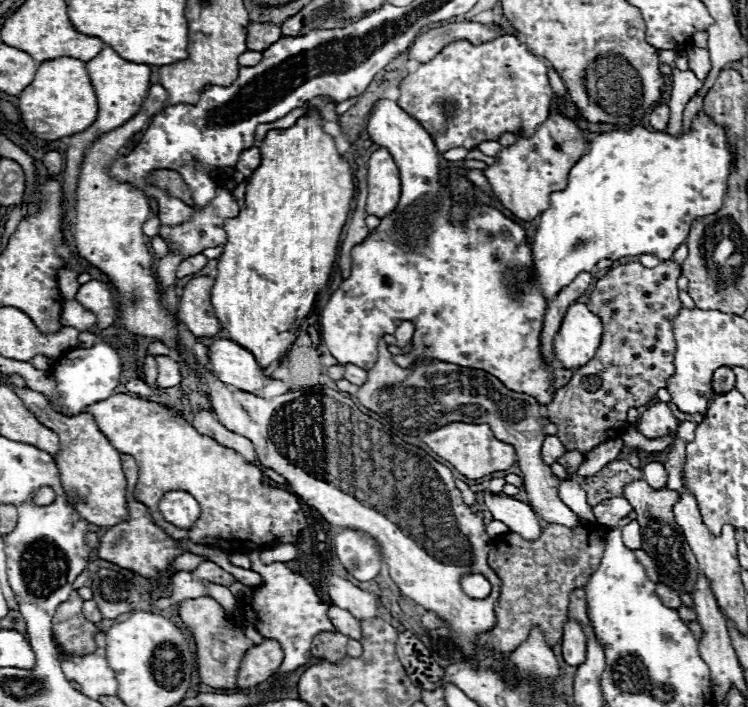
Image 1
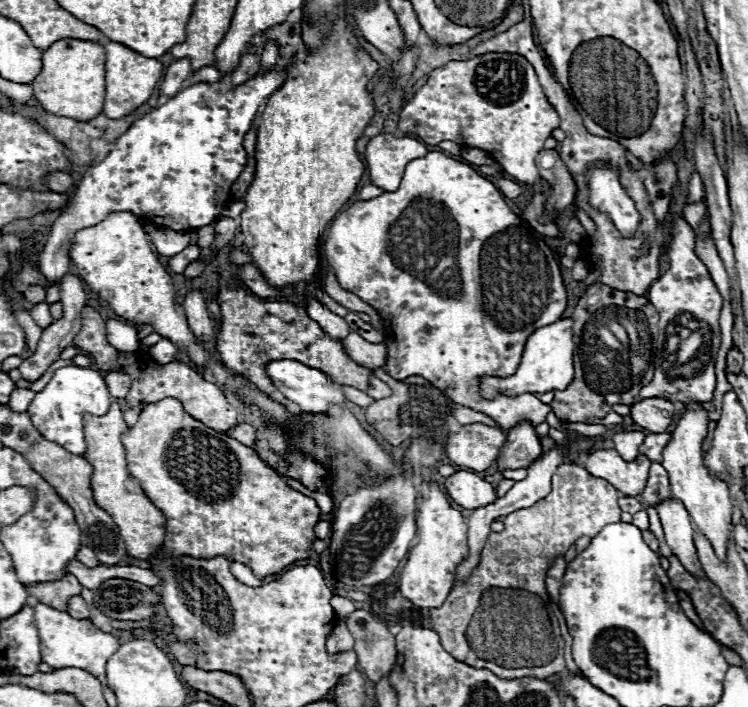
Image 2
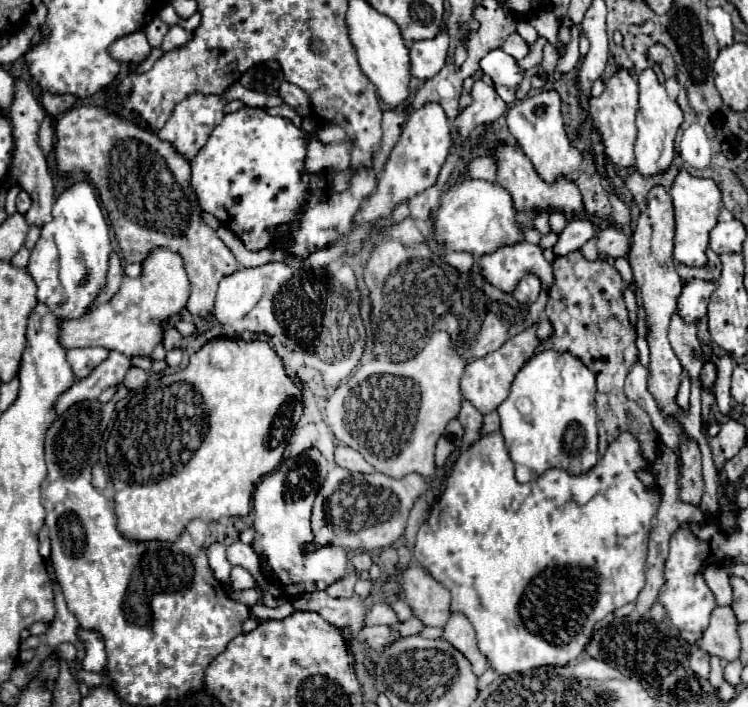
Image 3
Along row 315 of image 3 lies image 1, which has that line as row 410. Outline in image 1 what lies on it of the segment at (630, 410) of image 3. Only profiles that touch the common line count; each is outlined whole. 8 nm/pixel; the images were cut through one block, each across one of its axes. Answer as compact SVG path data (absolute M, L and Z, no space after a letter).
M666 260L654 268L646 268L640 262L632 262L610 268L608 274L598 278L598 282L594 284L588 308L596 316L600 316L604 324L600 346L596 350L596 356L588 364L574 370L572 380L564 388L556 390L552 402L546 404L548 420L558 426L556 436L566 446L566 450L578 450L586 456L594 446L616 438L626 426L626 412L630 408L644 406L656 396L660 388L666 388L666 380L674 374L672 360L676 344L668 316L680 310L678 288L676 288L678 276L680 276L680 266L672 260Z

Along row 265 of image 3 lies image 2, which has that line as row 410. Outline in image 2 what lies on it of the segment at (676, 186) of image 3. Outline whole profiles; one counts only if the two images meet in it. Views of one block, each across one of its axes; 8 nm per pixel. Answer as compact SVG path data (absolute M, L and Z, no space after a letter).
M694 400L686 402L684 414L680 416L680 420L672 432L672 440L662 450L662 456L664 456L662 466L668 470L668 476L672 478L672 498L680 500L686 506L694 524L700 528L700 532L704 532L704 536L708 536L716 554L724 560L726 542L730 538L730 528L732 528L732 524L730 524L732 502L728 496L728 484L724 480L714 478L710 474L710 470L704 466L702 442L706 438L708 422L710 422L708 412L700 406L700 402L694 402Z

